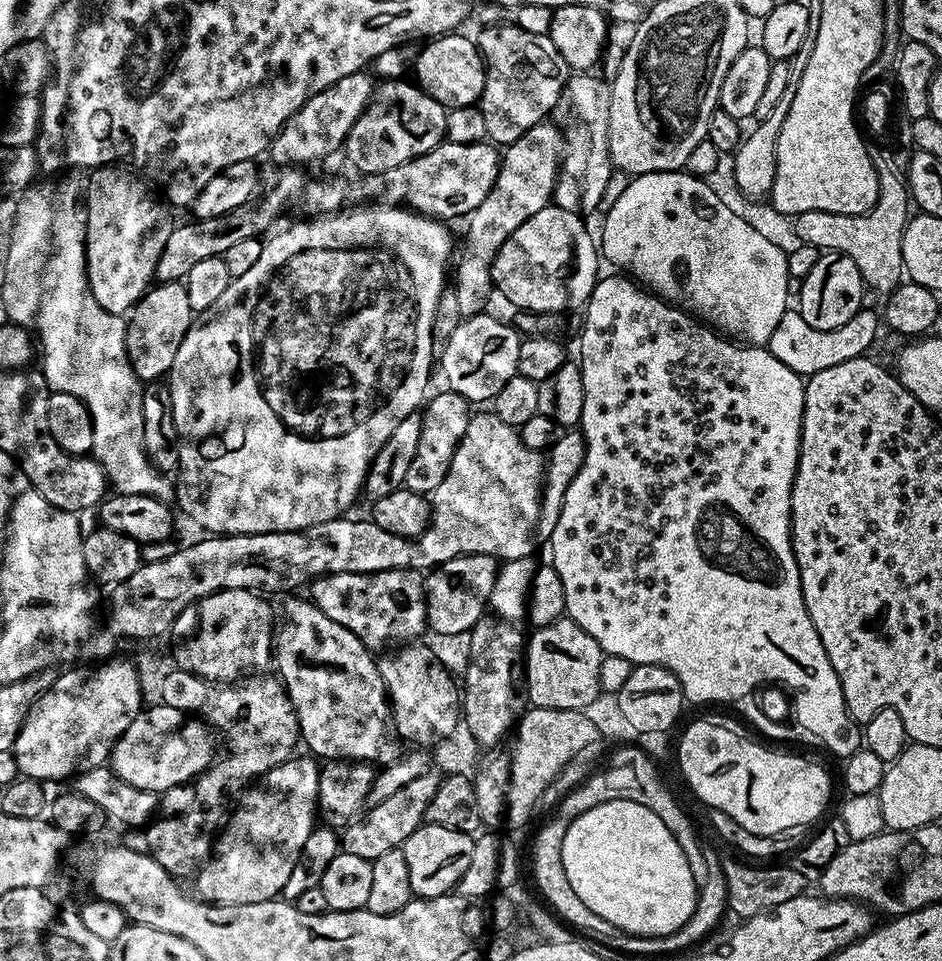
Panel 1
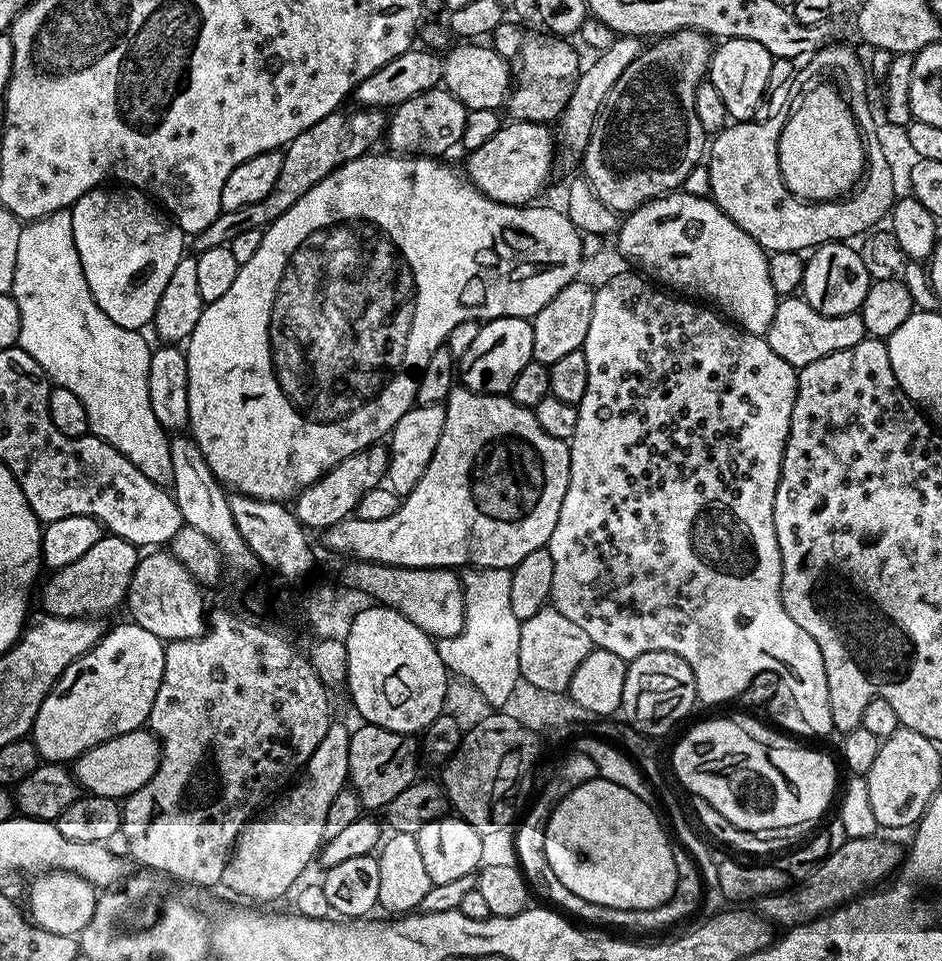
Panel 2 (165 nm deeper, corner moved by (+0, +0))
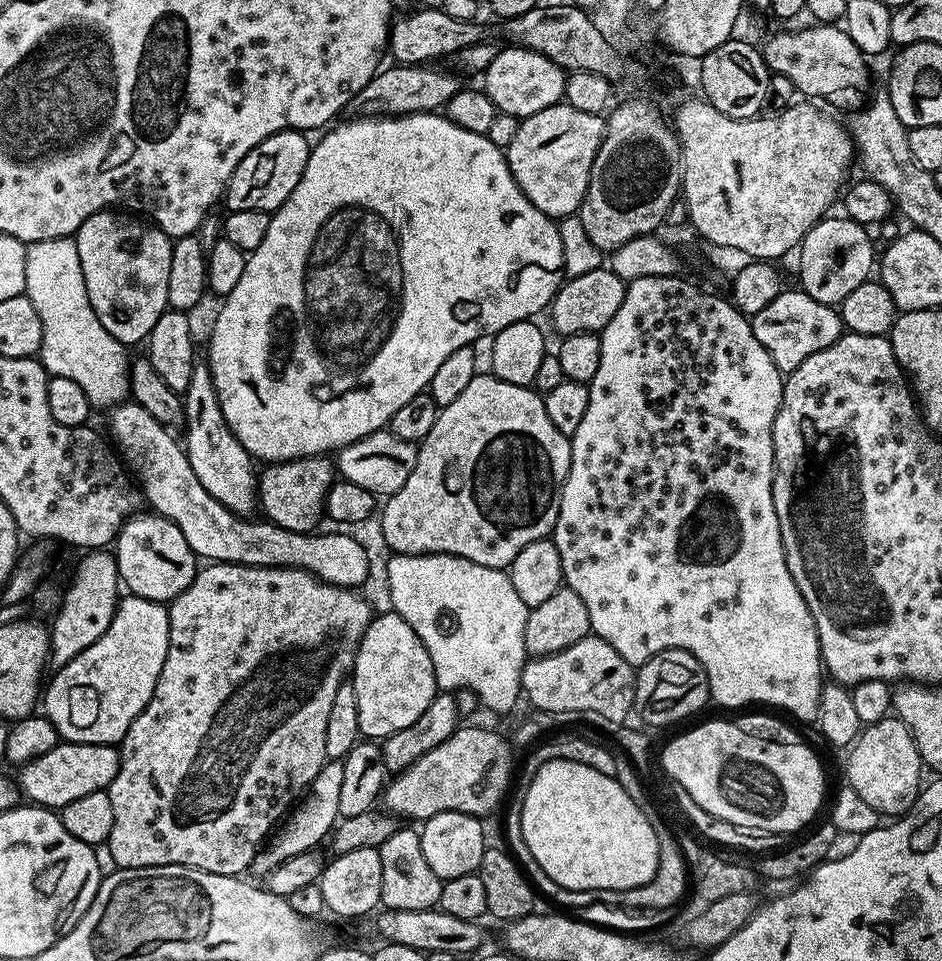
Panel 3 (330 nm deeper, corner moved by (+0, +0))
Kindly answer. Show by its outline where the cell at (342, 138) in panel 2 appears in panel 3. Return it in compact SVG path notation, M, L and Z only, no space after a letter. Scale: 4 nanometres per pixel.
M397 65L377 71L367 84L348 103L347 113L354 118L366 115L404 116L406 113L433 112L443 109L454 94L460 92L462 82L444 70L427 65Z

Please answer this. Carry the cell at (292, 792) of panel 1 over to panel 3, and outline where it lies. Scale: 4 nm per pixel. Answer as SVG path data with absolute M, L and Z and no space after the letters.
M329 759L318 770L318 778L314 782L306 795L291 809L290 815L275 829L274 835L260 849L260 853L254 858L250 872L251 875L267 877L286 858L294 858L294 854L311 852L317 847L316 843L320 839L327 837L338 823L340 811L338 810L338 798L342 791L342 770L343 763L339 759Z

